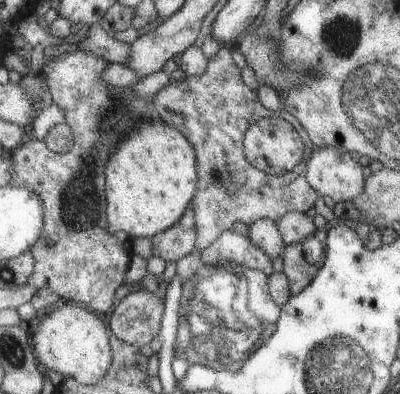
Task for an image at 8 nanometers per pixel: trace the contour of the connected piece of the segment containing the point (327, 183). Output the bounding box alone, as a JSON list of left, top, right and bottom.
[307,147,365,203]

